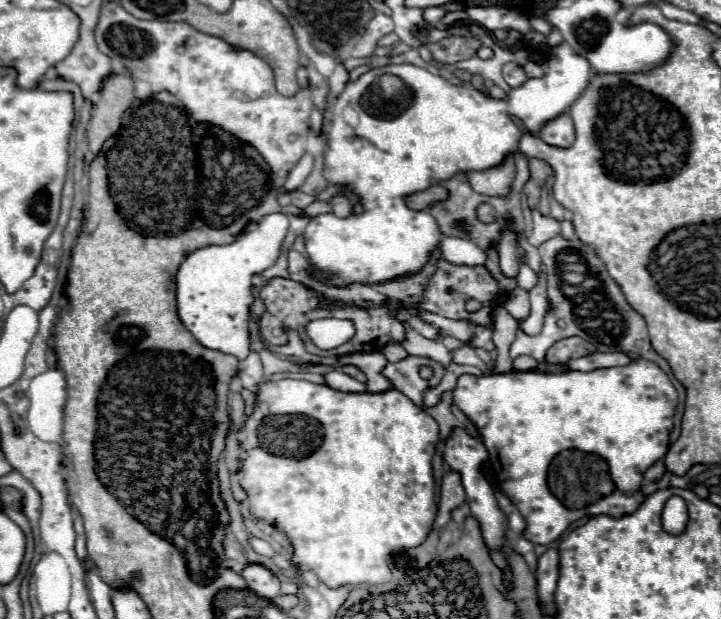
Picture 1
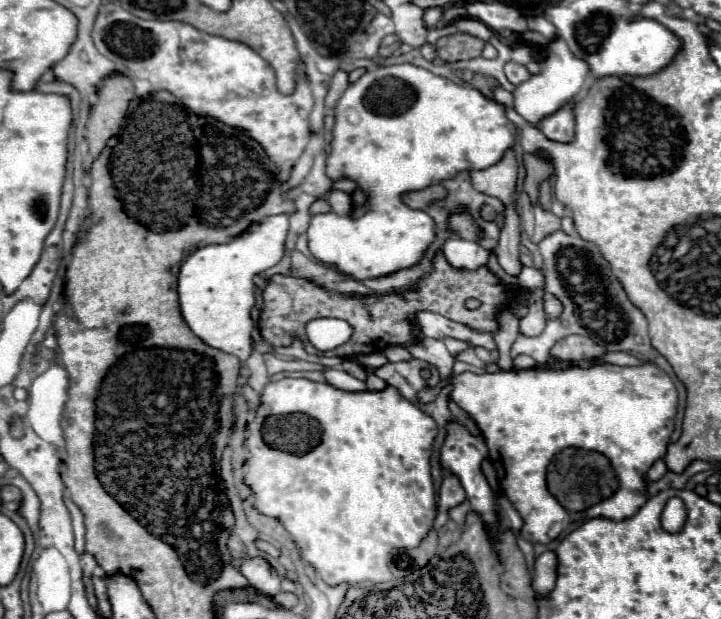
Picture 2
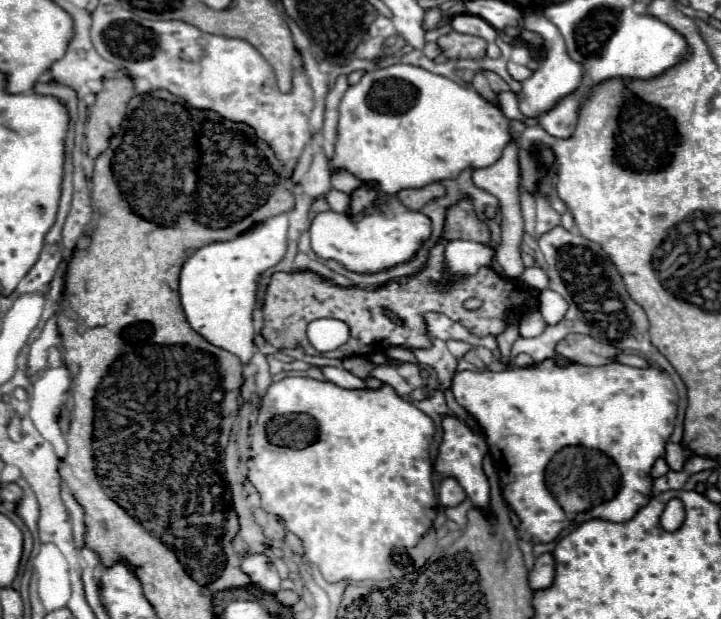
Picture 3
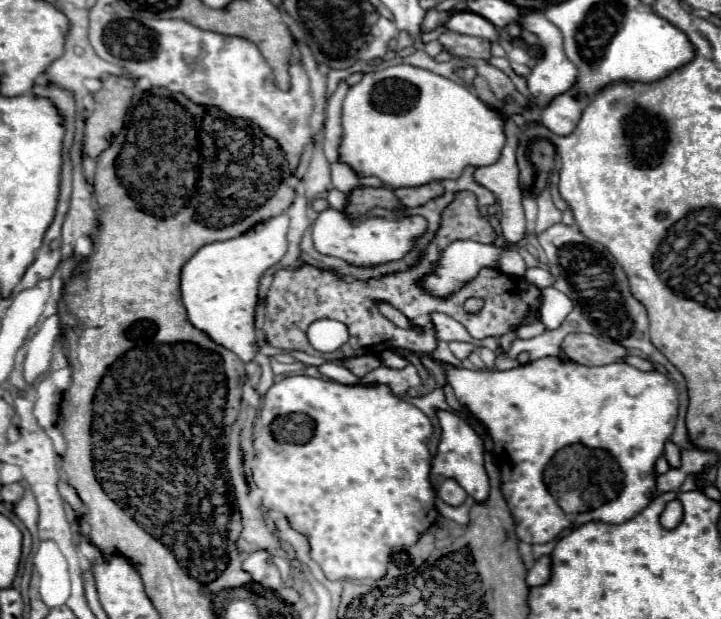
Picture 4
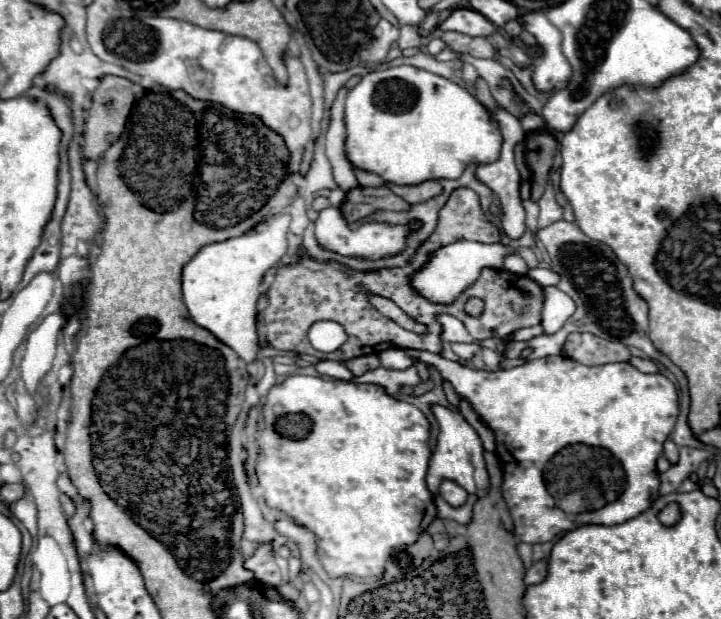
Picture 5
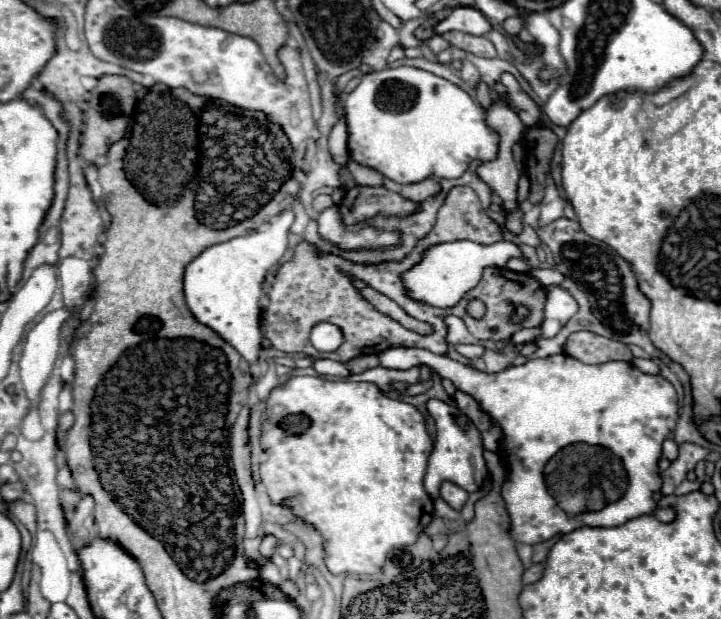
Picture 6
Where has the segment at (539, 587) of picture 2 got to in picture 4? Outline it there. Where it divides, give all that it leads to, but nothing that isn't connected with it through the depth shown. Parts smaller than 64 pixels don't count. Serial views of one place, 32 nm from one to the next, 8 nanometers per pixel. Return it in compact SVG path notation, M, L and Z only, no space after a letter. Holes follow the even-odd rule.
M542 556L542 558L538 558L536 564L534 564L534 568L528 572L528 578L526 578L528 586L530 586L530 588L544 586L544 584L550 580L550 574L552 574L552 572L550 572L550 566L552 566L550 556Z

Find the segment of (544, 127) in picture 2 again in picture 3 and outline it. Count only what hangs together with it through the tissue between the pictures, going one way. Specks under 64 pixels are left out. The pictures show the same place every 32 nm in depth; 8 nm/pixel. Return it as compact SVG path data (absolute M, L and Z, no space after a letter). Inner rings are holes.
M580 86L580 90L576 90L572 96L564 98L554 110L546 112L540 118L540 126L554 138L568 138L572 136L574 128L576 128L576 120L578 120L578 108L584 102L586 94L584 94L584 86Z

